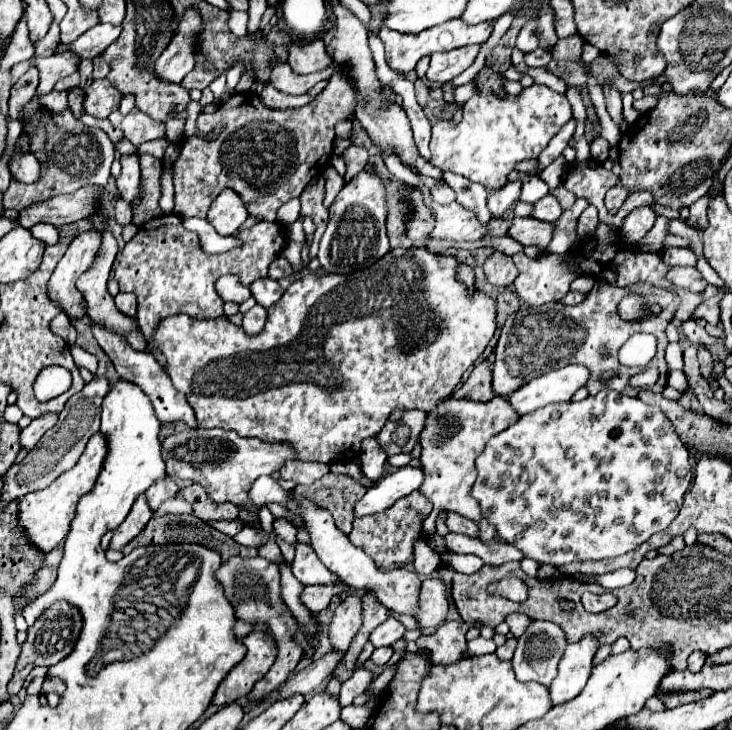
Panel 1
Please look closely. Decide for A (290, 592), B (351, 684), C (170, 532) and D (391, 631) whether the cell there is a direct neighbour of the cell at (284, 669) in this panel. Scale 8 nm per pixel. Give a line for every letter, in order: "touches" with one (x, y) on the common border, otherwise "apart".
A: touches (283, 600)
B: apart
C: touches (240, 556)
D: apart

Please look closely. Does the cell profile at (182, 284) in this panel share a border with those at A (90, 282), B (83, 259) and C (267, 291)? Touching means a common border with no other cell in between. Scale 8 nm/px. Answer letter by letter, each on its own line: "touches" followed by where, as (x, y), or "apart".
A: touches (115, 262)
B: apart
C: touches (257, 279)

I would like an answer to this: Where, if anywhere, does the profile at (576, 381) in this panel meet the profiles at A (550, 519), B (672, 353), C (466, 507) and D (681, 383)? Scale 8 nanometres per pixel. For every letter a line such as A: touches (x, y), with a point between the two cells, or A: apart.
A: touches (543, 407)
B: apart
C: touches (512, 407)
D: apart

